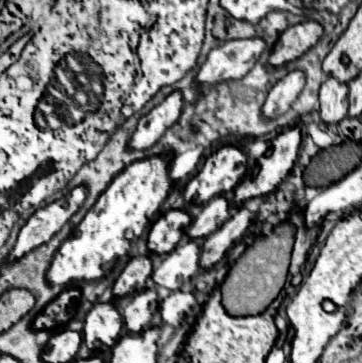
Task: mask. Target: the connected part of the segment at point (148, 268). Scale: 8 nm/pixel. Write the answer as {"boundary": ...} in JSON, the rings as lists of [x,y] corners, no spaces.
{"boundary":[[[148,256],[142,258],[132,258],[124,272],[118,276],[118,280],[112,286],[114,298],[124,298],[132,292],[140,292],[146,286],[146,280],[152,274],[152,262]]]}

